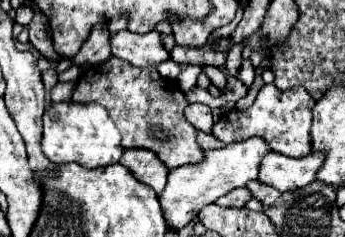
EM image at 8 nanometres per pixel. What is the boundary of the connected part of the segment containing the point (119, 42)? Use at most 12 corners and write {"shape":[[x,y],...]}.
{"shape":[[156,30],[110,34],[116,58],[140,68],[158,66],[170,54]]}

